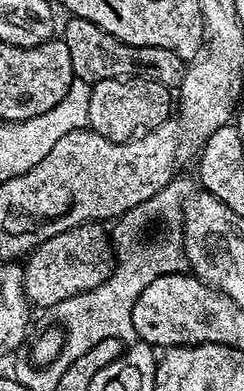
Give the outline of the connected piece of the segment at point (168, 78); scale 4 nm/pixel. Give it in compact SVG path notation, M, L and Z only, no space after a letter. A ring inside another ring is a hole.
M69 17L64 26L62 40L70 52L70 68L75 77L89 84L107 78L145 78L169 88L178 88L184 79L185 59L174 56L170 48L153 46L131 46L119 42L110 32L102 32L98 24L90 20Z

